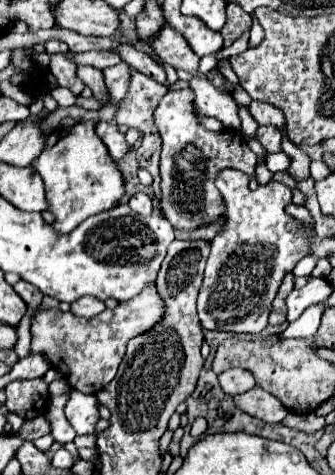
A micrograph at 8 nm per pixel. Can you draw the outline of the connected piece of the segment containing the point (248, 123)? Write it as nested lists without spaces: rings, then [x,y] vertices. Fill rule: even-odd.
[[[238,106],[238,114],[240,114],[240,120],[242,120],[242,134],[244,134],[244,140],[248,142],[248,140],[256,134],[258,122],[252,118],[252,114],[248,112],[246,106]]]

